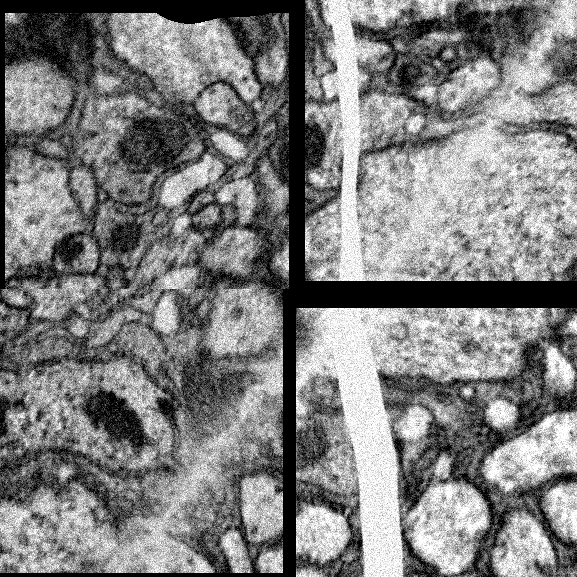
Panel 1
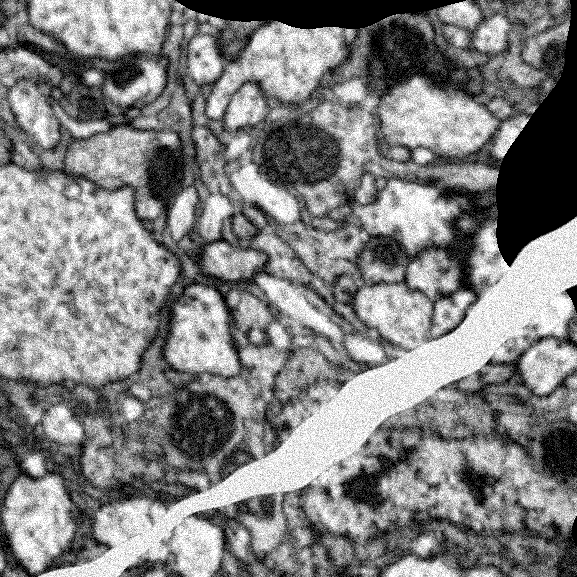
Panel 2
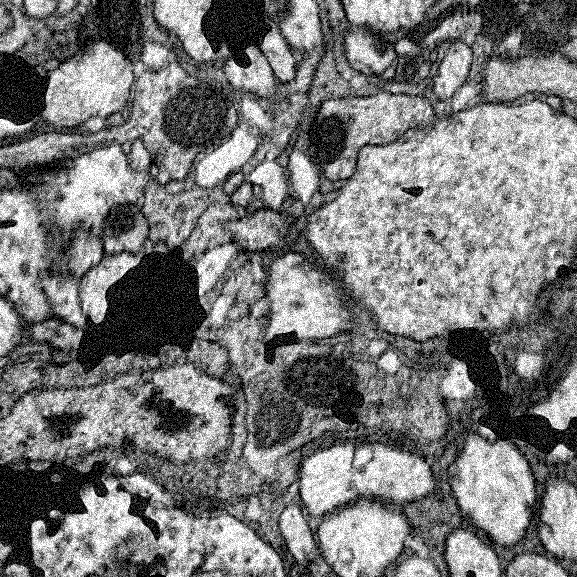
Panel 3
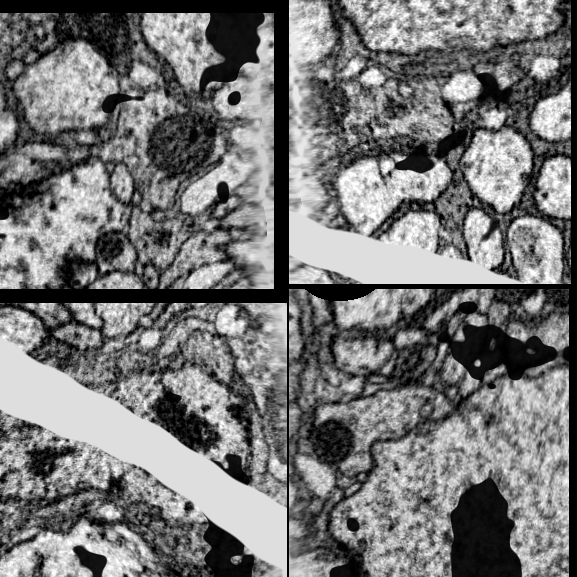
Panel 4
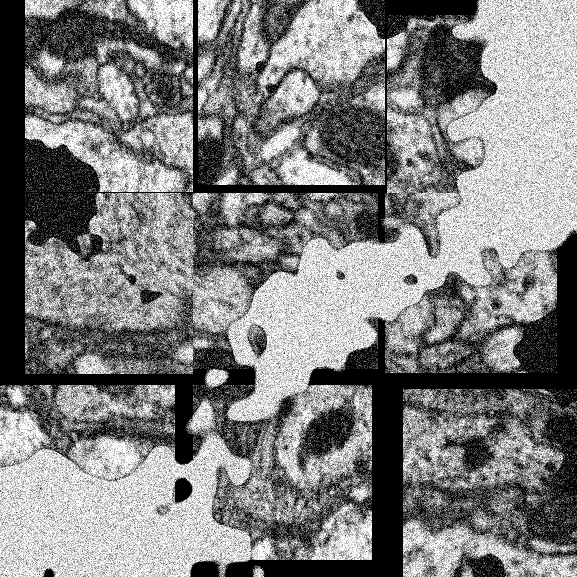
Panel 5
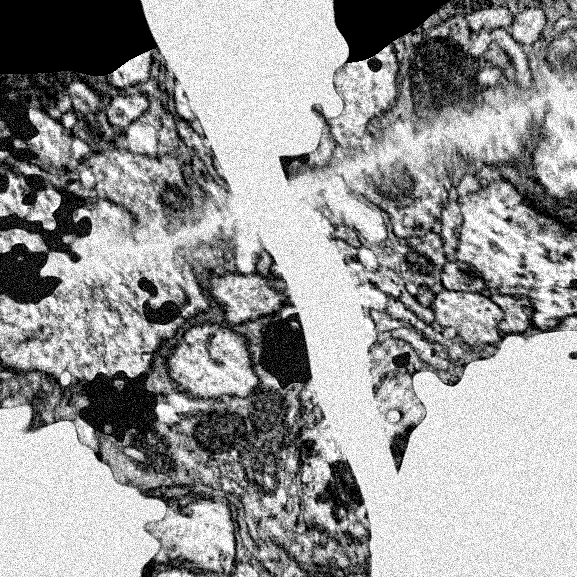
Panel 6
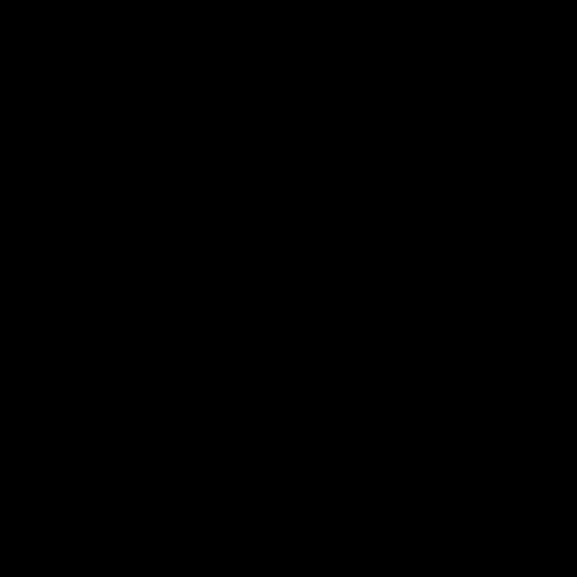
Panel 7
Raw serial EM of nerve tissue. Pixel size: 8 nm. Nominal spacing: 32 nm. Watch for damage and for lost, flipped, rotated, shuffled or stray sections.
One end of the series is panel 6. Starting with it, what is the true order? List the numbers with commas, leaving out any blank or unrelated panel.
6, 1, 5, 4, 3, 2

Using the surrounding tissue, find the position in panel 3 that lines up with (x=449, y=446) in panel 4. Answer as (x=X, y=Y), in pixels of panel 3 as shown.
(x=435, y=153)

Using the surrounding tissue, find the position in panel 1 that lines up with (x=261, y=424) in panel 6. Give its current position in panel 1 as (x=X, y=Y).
(x=206, y=387)

